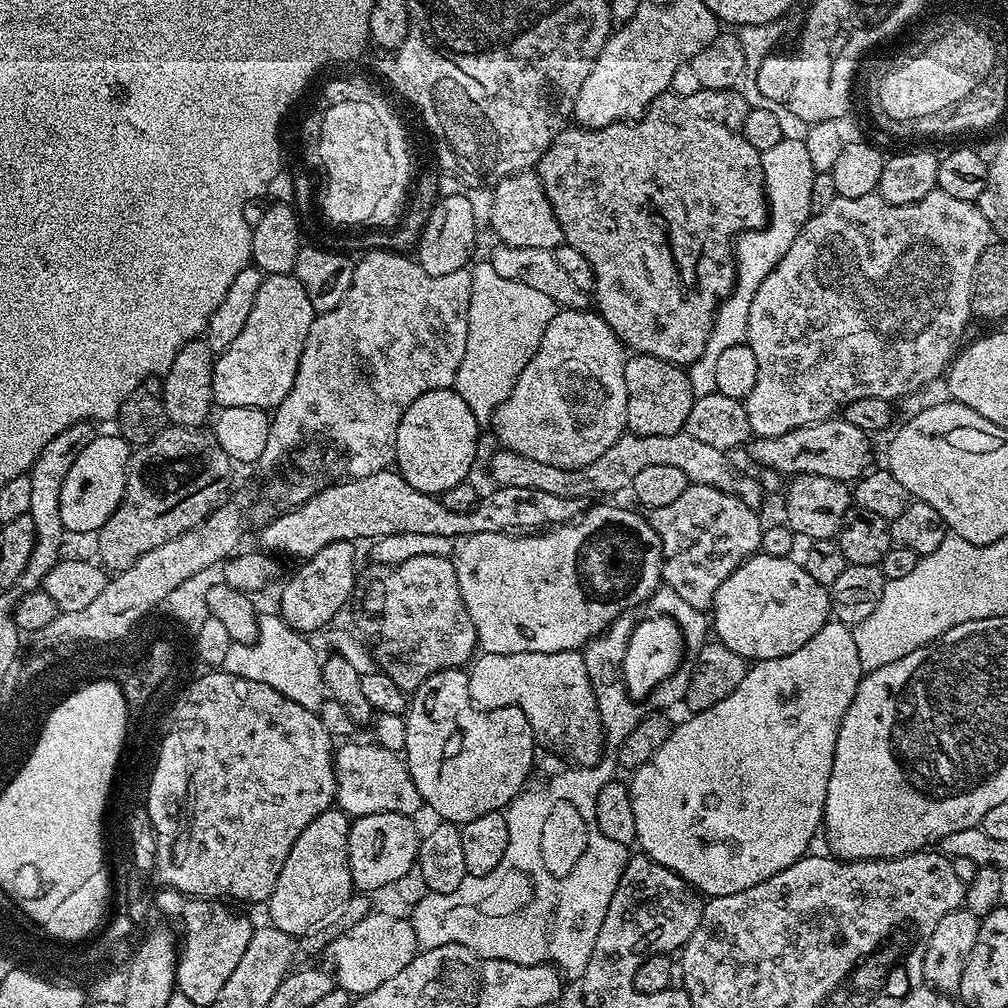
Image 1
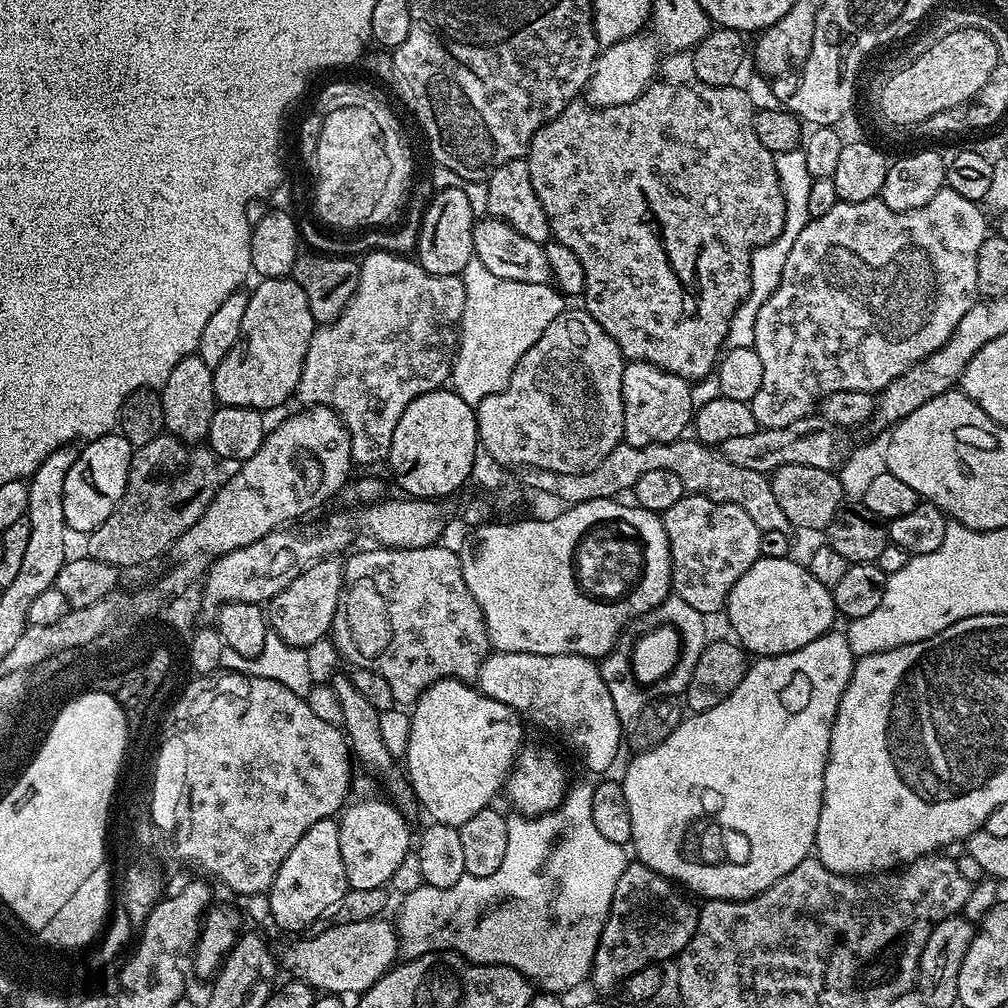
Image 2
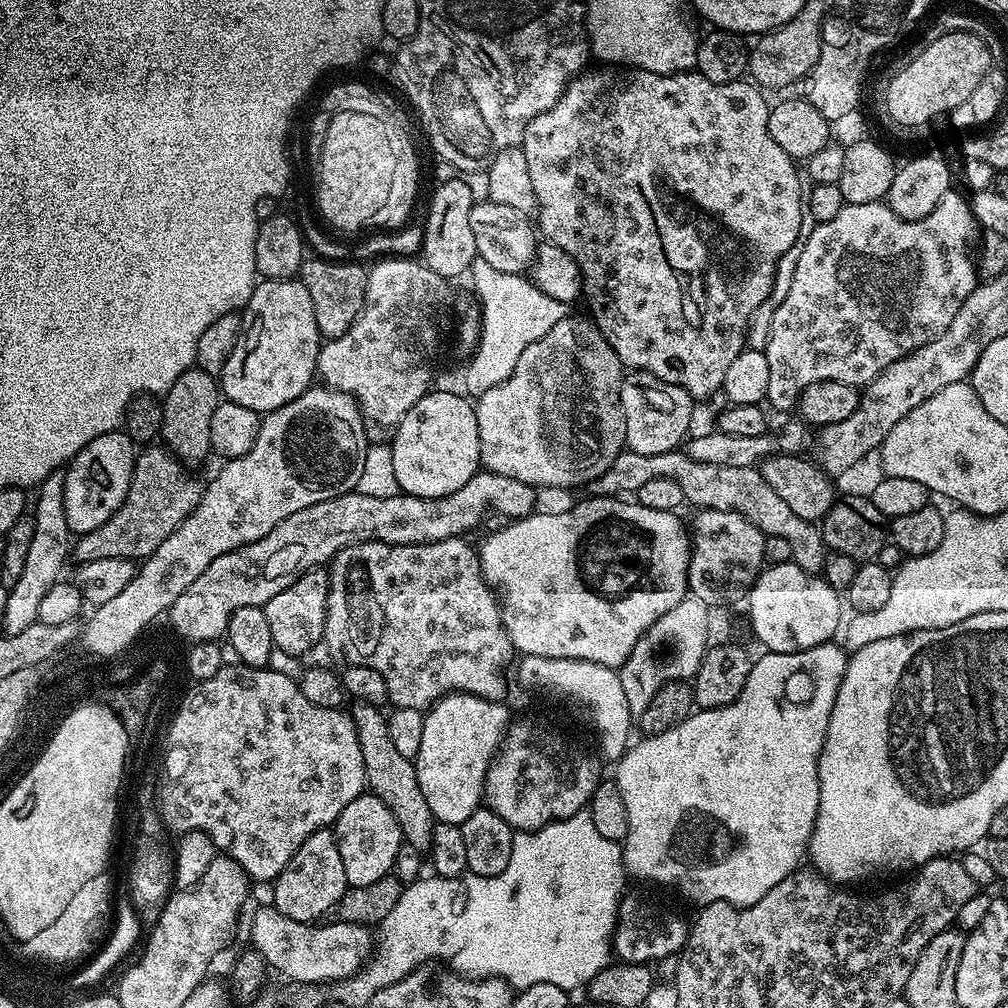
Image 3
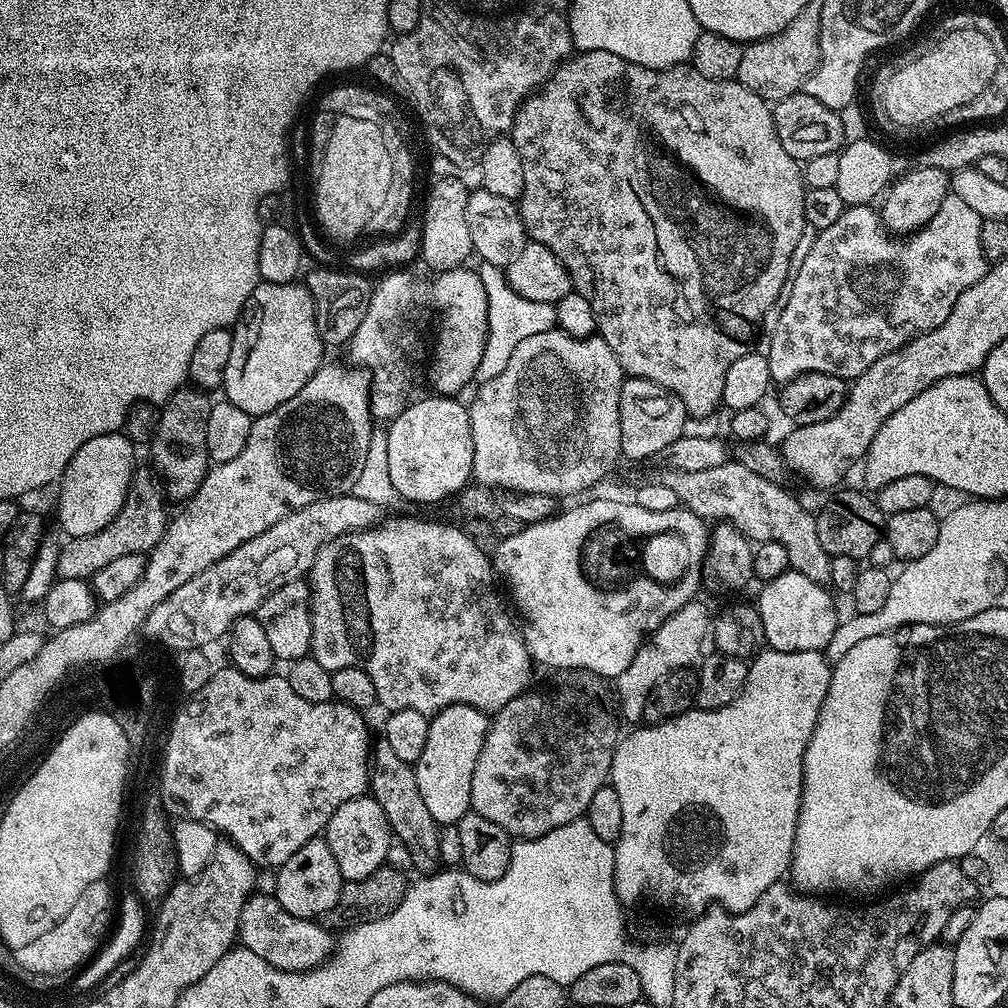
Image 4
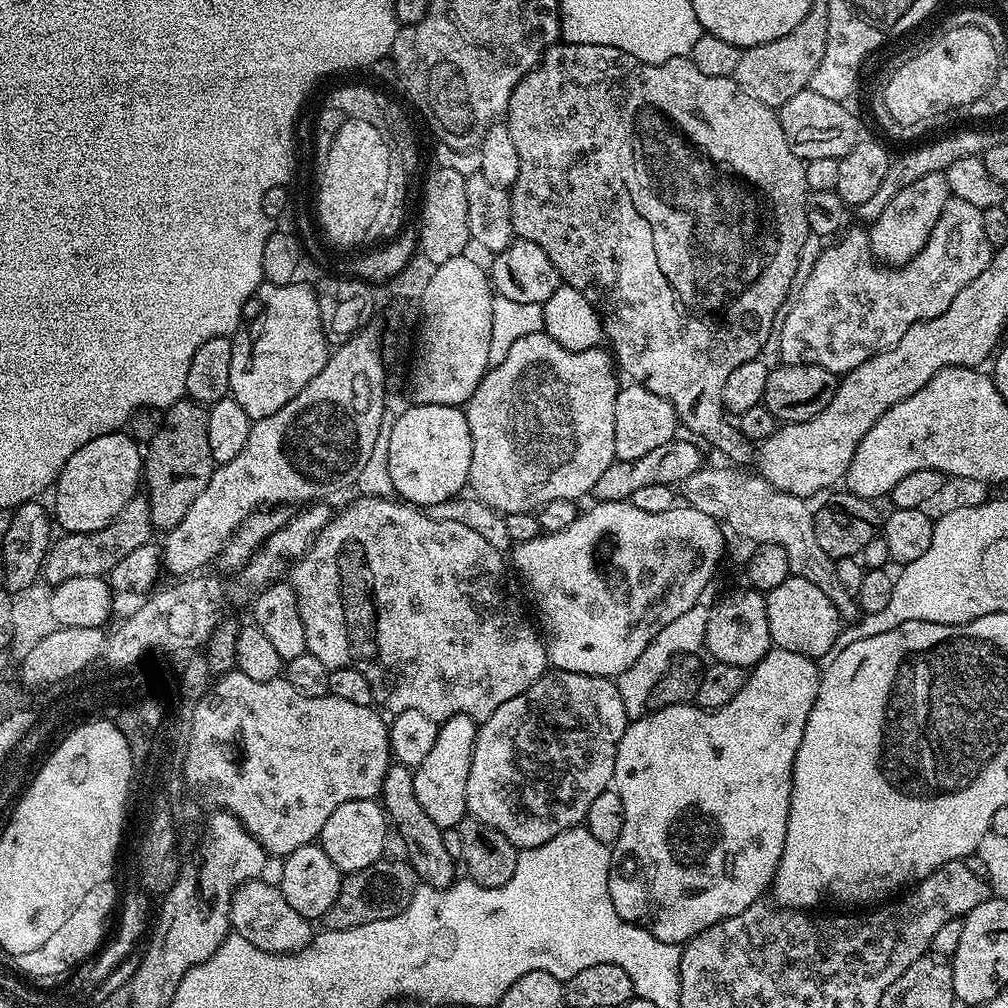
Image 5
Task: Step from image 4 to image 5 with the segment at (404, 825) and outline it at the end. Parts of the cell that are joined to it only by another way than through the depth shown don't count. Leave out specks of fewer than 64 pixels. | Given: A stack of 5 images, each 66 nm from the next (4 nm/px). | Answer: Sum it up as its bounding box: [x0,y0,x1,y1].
[379,763,458,888]

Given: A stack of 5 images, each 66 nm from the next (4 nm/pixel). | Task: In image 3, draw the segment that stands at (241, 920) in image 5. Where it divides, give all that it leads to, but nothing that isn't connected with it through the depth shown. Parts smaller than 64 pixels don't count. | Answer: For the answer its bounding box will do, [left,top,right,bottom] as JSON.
[251,907,374,986]

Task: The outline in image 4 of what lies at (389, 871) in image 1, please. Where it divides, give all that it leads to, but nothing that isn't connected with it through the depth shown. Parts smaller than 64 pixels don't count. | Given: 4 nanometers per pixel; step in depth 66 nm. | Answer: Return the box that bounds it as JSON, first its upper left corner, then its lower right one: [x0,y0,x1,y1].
[323,794,394,881]

